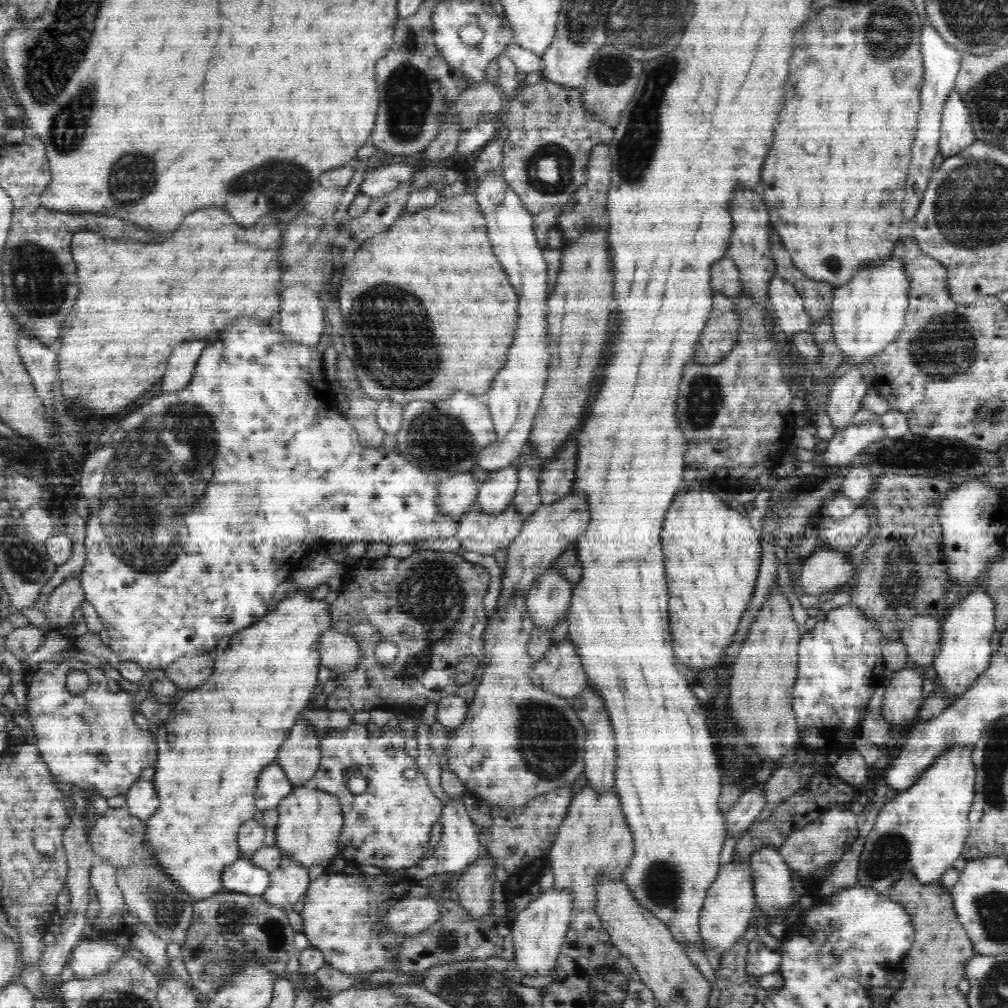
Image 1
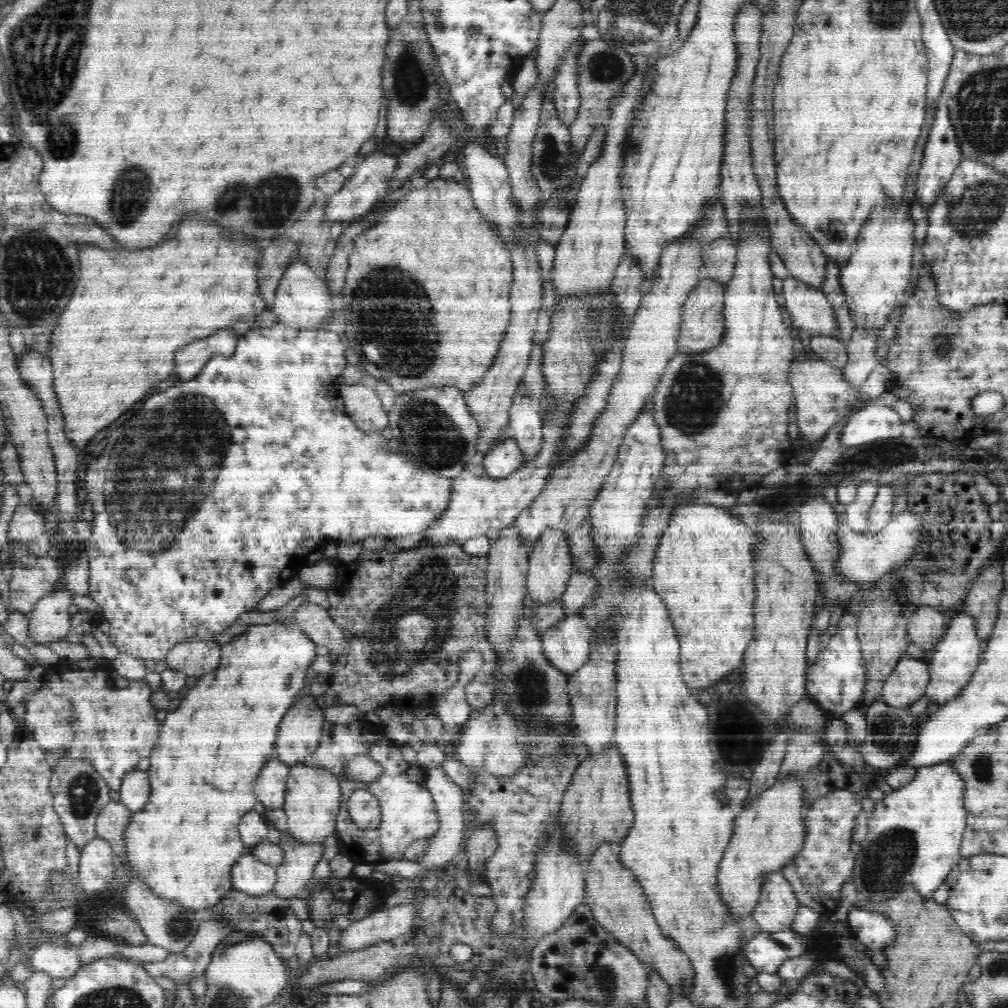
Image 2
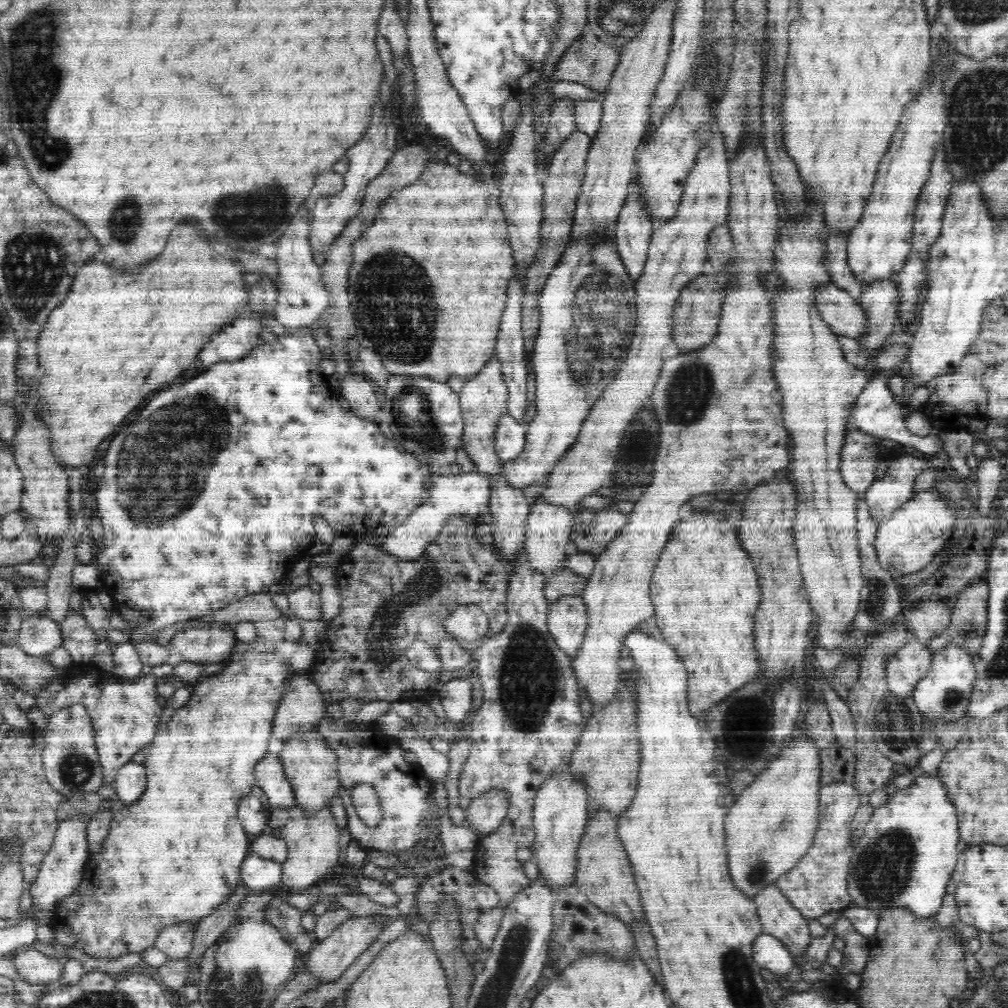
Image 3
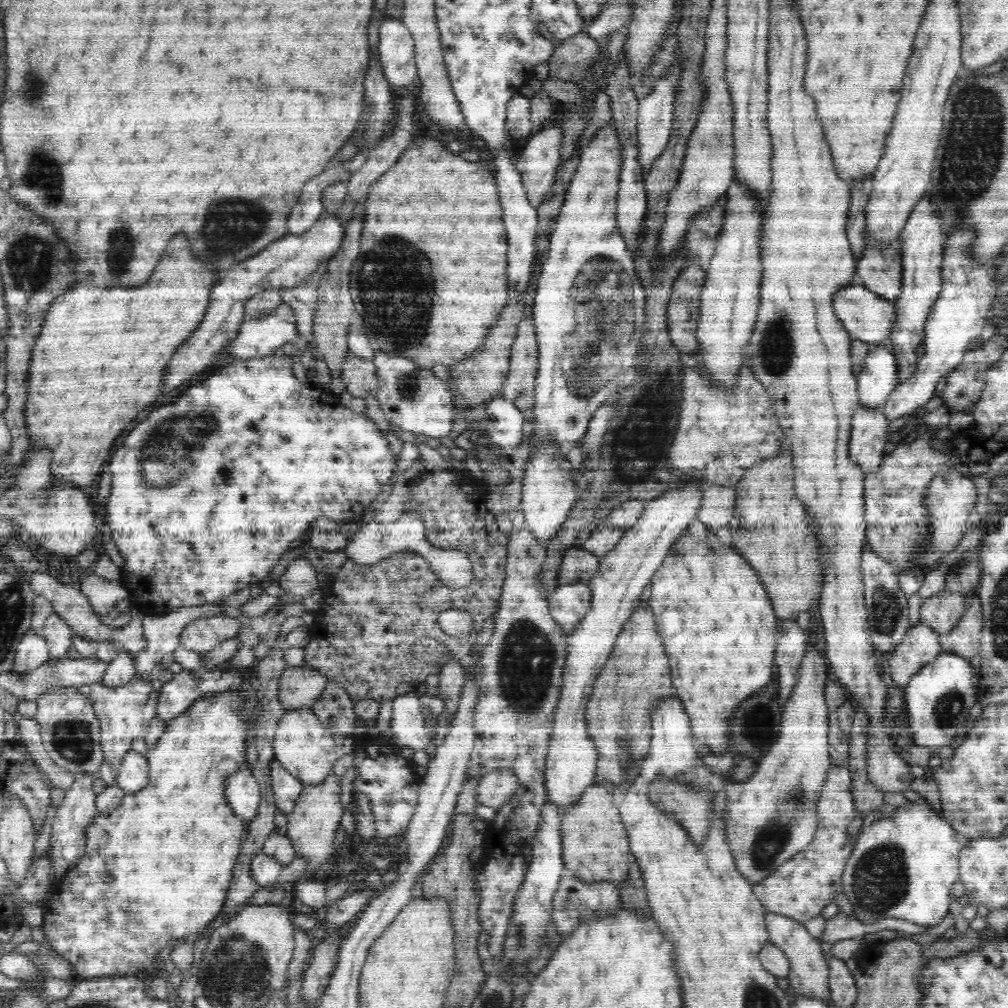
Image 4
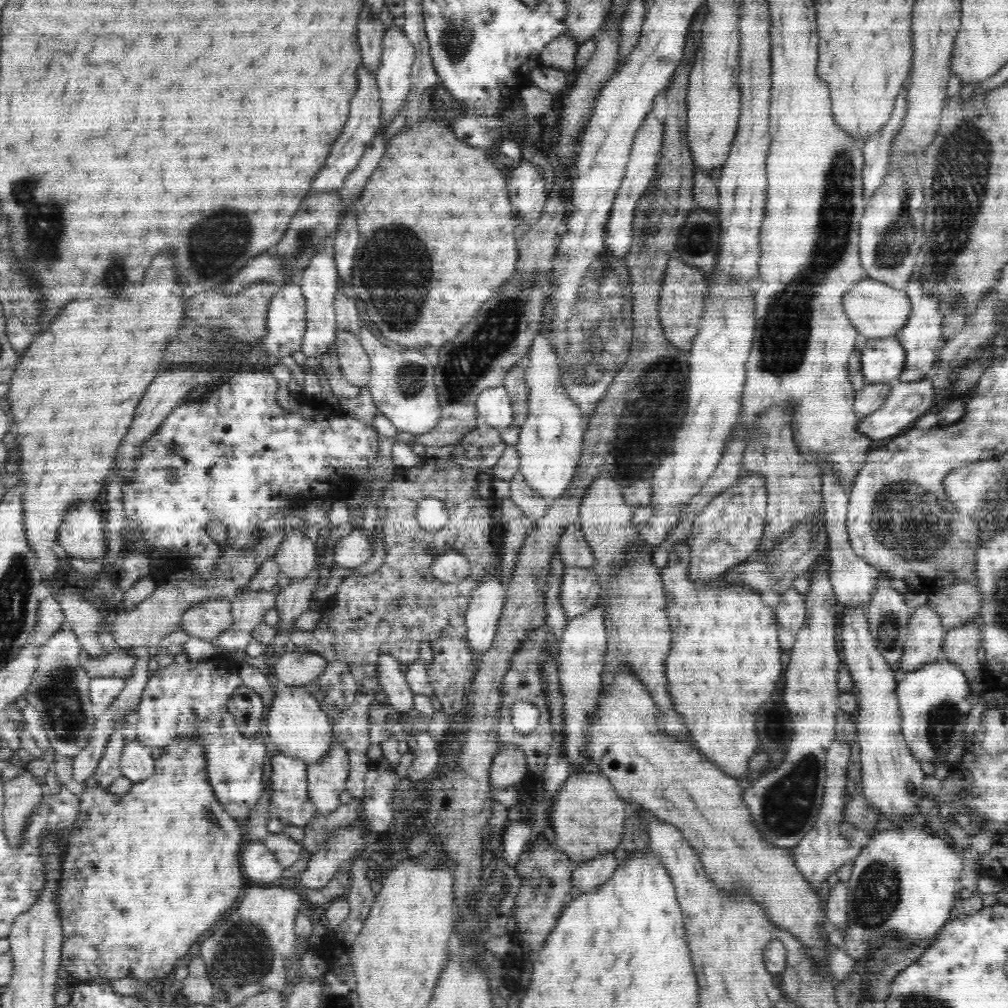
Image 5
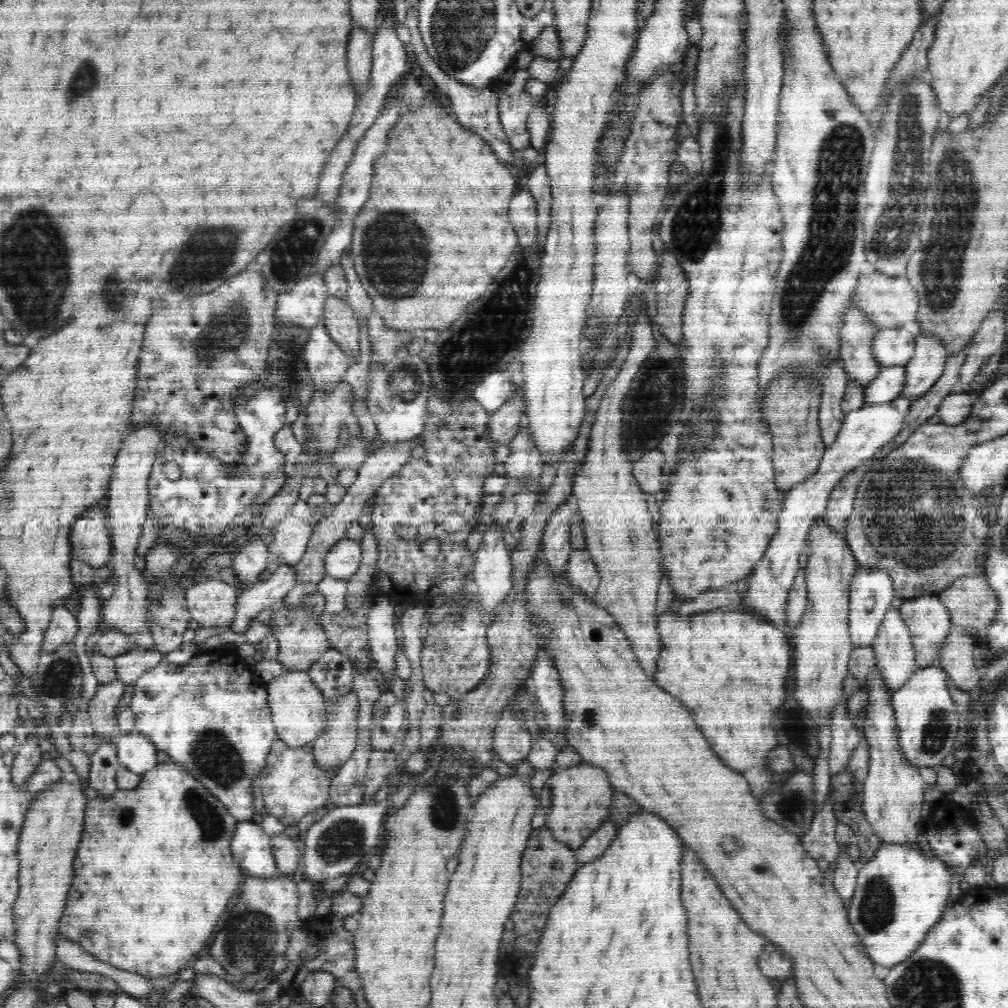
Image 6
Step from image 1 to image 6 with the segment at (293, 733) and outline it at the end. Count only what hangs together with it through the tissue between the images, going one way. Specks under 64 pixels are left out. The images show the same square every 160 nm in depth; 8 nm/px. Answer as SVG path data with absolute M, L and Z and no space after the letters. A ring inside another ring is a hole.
M300 606L294 610L282 610L280 614L276 614L272 624L268 625L272 627L272 632L278 640L277 661L283 666L283 671L287 669L308 671L310 666L330 648L328 633L321 627L320 620L316 616L306 616Z

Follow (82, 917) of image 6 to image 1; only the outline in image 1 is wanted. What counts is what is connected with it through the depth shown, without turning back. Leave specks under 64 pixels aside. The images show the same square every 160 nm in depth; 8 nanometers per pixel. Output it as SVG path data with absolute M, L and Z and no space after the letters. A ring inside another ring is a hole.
M292 587L288 590L284 599L280 600L257 623L236 631L220 646L213 664L216 666L213 670L214 674L211 674L198 690L192 690L192 692L184 694L181 698L174 698L168 720L159 726L156 736L156 740L158 740L158 762L156 762L154 786L156 786L158 798L160 798L160 808L150 820L146 821L148 822L148 829L145 840L148 845L152 846L156 861L158 861L158 865L162 866L160 869L164 869L166 875L170 879L176 880L176 884L196 901L209 899L210 896L222 892L221 876L223 870L241 857L237 843L238 832L256 814L257 807L255 806L254 790L256 790L258 774L262 772L262 768L266 768L266 766L277 761L278 748L282 746L282 740L286 740L286 732L294 726L298 716L302 714L302 710L312 705L312 700L318 691L316 685L318 668L320 668L321 664L318 638L322 636L322 632L326 632L328 628L333 628L333 624L330 622L330 613L326 611L326 604L328 602L325 602L324 599L312 599L308 591Z

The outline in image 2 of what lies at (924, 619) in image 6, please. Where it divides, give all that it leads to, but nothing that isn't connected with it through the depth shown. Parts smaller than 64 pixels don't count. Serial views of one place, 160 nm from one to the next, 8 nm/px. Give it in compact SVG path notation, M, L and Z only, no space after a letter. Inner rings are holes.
M903 655L882 687L882 702L892 708L910 708L924 692L930 669L922 659Z

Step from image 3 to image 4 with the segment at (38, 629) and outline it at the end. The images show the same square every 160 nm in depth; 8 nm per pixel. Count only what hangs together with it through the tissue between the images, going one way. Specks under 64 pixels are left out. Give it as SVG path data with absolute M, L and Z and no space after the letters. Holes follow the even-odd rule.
M30 629L24 633L24 637L17 644L17 651L14 662L16 673L22 677L31 670L38 668L38 665L44 664L50 658L48 653L48 643L46 639Z

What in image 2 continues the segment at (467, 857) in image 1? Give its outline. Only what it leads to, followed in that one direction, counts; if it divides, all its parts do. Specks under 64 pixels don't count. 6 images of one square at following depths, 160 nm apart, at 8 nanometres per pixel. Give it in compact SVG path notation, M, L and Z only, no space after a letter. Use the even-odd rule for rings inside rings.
M432 768L427 773L427 788L432 794L433 802L436 804L438 817L440 817L441 827L438 828L435 836L431 838L426 853L417 859L409 861L408 859L390 860L382 864L376 864L375 870L398 878L404 877L419 881L423 874L430 869L444 870L460 852L465 851L466 836L471 827L465 821L464 802L466 802L465 793L446 775L444 768Z

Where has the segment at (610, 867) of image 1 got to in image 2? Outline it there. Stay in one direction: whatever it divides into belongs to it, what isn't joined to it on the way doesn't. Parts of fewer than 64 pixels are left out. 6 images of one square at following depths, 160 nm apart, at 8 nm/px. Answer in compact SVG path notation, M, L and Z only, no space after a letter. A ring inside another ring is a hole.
M604 748L600 754L602 756L588 758L579 764L580 768L576 770L561 802L560 816L565 840L576 846L577 856L584 864L603 841L612 842L618 849L635 820L625 758L614 748Z

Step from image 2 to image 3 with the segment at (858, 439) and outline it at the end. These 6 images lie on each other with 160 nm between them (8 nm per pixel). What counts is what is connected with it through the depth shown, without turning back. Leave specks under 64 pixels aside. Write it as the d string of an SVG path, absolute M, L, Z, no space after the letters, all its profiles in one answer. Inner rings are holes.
M877 371L870 373L870 378L866 382L864 390L858 395L855 402L852 420L854 427L870 436L880 436L882 439L892 439L900 444L913 446L916 450L926 455L932 456L935 452L942 450L942 439L937 432L933 432L928 438L924 438L923 436L912 434L907 429L906 423L904 423L905 420L903 420L902 408L896 401L893 392L887 386L887 378L888 376Z

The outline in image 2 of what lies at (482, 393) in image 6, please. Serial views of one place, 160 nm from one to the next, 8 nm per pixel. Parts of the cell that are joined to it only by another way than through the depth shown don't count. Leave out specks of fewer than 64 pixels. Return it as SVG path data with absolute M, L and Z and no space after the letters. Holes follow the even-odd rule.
M509 435L498 442L498 446L492 448L485 454L483 466L485 476L490 478L502 478L514 472L524 462L522 451L513 435Z

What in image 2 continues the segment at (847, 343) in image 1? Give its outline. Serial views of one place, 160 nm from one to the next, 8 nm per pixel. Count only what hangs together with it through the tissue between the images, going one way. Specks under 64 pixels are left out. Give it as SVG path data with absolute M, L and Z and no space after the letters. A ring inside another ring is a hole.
M906 204L892 208L874 208L870 220L862 224L858 232L854 252L846 266L840 270L840 285L846 295L846 303L854 326L868 325L882 329L905 300L904 293L912 278L912 252L914 252L914 222L906 214Z

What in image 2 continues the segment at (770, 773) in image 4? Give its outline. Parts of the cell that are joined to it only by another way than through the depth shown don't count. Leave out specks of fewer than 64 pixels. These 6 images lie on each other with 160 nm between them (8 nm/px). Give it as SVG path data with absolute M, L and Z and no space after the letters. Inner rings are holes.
M798 778L778 780L770 789L763 790L754 798L746 800L736 818L734 835L726 847L718 867L717 887L721 890L722 901L737 920L752 916L762 892L766 876L781 871L784 864L802 850L804 818L806 808L803 803L804 789Z

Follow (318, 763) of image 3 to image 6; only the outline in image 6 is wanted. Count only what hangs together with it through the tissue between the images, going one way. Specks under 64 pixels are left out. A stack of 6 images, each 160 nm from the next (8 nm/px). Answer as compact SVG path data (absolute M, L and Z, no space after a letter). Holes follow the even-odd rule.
M287 669L266 684L271 717L277 738L290 748L314 744L326 726L327 700L305 669Z

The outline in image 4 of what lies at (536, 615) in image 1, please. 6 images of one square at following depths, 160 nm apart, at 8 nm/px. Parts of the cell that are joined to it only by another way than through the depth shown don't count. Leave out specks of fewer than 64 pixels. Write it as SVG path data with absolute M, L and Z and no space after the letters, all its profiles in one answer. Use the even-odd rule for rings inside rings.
M544 446L544 450L532 458L532 462L527 464L526 460L526 478L524 478L524 492L520 493L520 501L517 506L525 516L525 523L529 525L529 531L537 540L548 543L548 540L554 538L554 532L566 522L572 506L575 504L576 490L572 476L566 472L560 472L556 462L562 458L560 448L556 446Z

